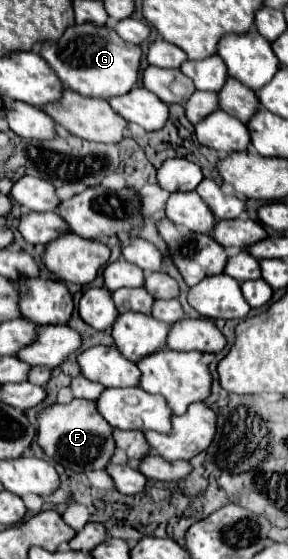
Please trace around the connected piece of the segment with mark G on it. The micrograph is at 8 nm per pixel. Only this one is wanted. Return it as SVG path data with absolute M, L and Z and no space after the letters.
M90 23L72 25L64 31L64 53L60 51L56 41L40 43L40 57L46 59L50 69L58 75L66 89L72 89L86 97L116 97L128 93L136 81L140 71L140 47L122 41L108 25L94 27Z

